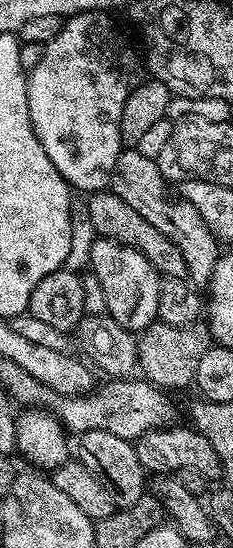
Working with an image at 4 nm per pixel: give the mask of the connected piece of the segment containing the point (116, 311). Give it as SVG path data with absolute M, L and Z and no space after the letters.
M99 237L91 248L89 269L97 283L101 283L101 291L105 291L106 316L112 317L117 323L121 323L121 327L136 335L156 324L161 275L153 267L153 263L149 263L145 255L141 255L141 251L125 247L113 239Z

